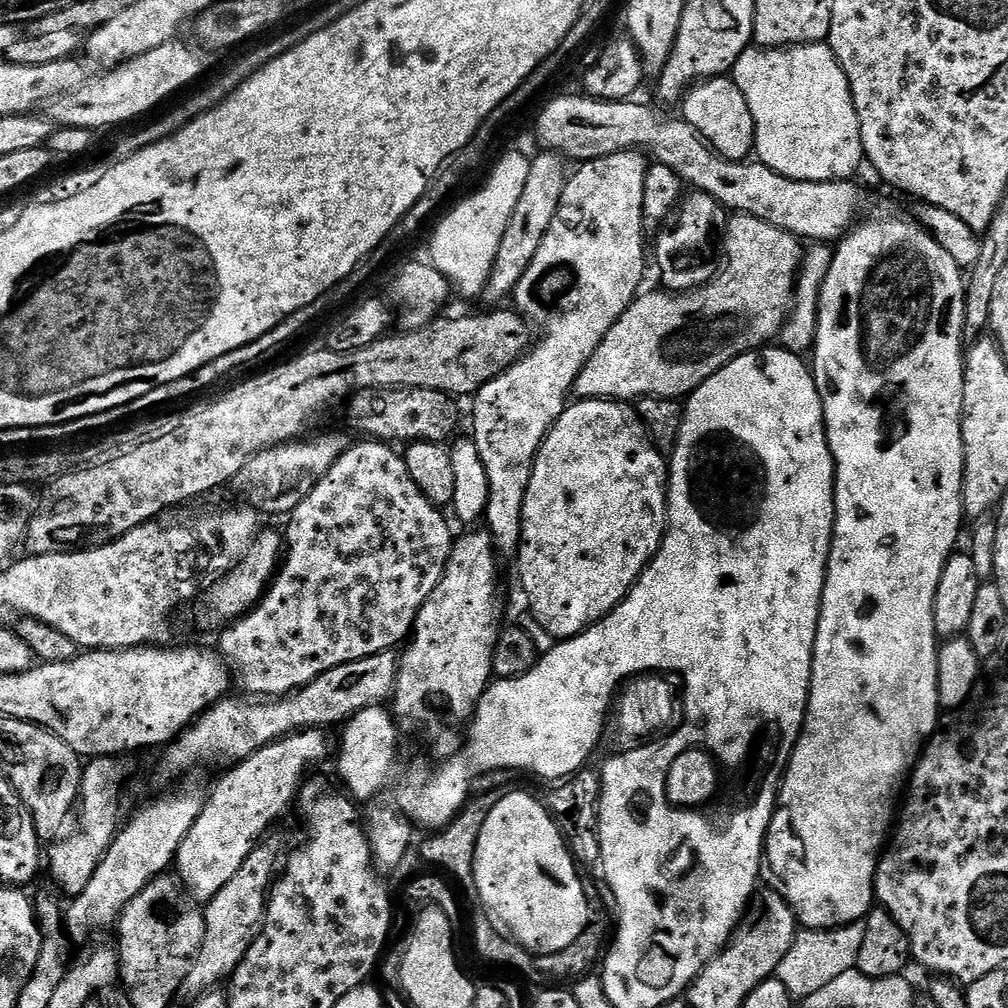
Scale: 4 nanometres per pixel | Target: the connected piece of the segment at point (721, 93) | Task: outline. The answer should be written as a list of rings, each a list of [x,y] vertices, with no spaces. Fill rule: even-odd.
[[[728,76],[701,80],[699,84],[688,89],[682,100],[683,108],[682,119],[717,156],[723,156],[726,160],[744,162],[753,155],[756,142],[754,118],[735,80]]]

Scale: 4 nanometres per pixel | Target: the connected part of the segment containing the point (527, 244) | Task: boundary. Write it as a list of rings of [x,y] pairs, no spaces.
[[[547,150],[539,154],[541,156],[531,157],[532,165],[526,178],[526,186],[522,189],[522,198],[518,198],[518,206],[514,206],[514,214],[510,214],[506,234],[502,234],[498,242],[498,254],[494,258],[494,266],[482,293],[482,300],[492,304],[488,306],[503,305],[500,303],[515,293],[516,283],[520,281],[522,274],[526,274],[526,266],[530,266],[538,246],[542,246],[542,238],[546,238],[546,230],[550,230],[550,222],[554,222],[566,179],[565,161]]]

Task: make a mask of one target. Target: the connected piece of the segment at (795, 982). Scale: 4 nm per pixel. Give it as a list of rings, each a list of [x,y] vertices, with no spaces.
[[[860,922],[845,928],[801,931],[776,967],[776,978],[786,986],[787,992],[793,996],[793,999],[803,1000],[826,986],[827,982],[838,978],[838,975],[855,969],[864,933],[864,925]]]

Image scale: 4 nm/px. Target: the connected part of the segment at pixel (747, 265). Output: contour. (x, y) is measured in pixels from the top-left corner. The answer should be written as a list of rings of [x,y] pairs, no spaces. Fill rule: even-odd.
[[[736,214],[728,221],[728,229],[724,236],[723,251],[725,253],[728,252],[728,265],[725,268],[723,265],[719,269],[715,279],[709,281],[708,284],[679,294],[669,294],[667,291],[659,290],[660,292],[646,293],[647,291],[645,291],[643,294],[637,295],[631,306],[620,315],[618,322],[614,322],[614,326],[610,326],[606,338],[602,338],[598,350],[594,350],[594,354],[586,362],[584,369],[578,374],[574,389],[575,395],[581,400],[614,400],[617,402],[632,402],[628,400],[636,402],[641,398],[659,398],[661,400],[684,398],[691,394],[698,386],[702,386],[702,382],[706,382],[706,378],[710,378],[718,370],[722,370],[722,366],[726,366],[734,358],[738,358],[747,352],[755,352],[758,348],[771,345],[779,337],[780,329],[784,327],[784,322],[788,319],[788,314],[793,308],[794,281],[800,271],[802,259],[801,241],[793,236],[792,233],[770,226],[758,218]]]

